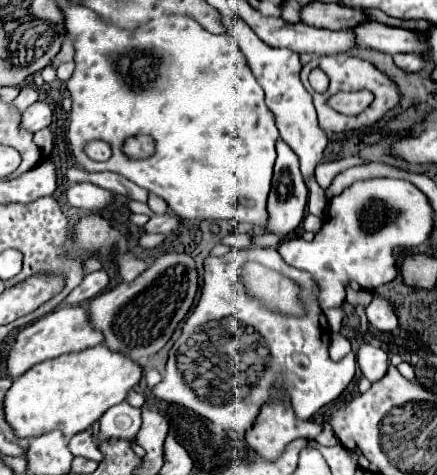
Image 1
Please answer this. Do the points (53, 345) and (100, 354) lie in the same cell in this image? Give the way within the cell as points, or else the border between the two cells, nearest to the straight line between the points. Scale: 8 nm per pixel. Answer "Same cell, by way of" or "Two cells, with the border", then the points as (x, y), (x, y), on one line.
Two cells, with the border (24, 372), (30, 370), (32, 366), (44, 362), (44, 360), (59, 358), (67, 353), (77, 352), (84, 350), (84, 348), (104, 343)

